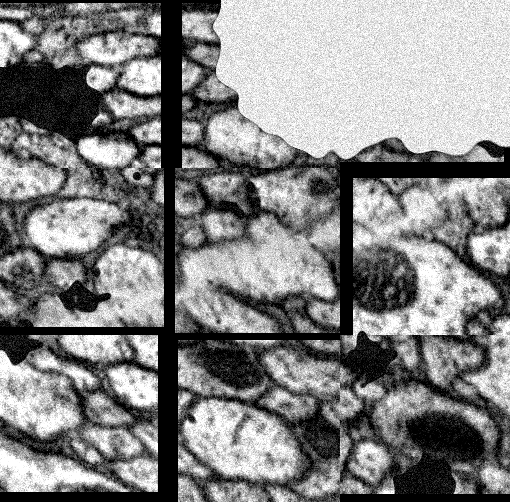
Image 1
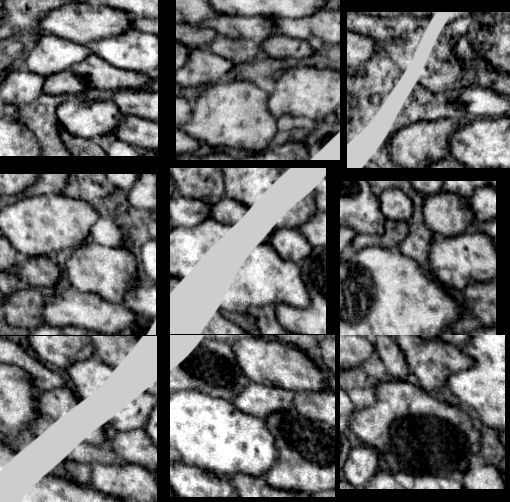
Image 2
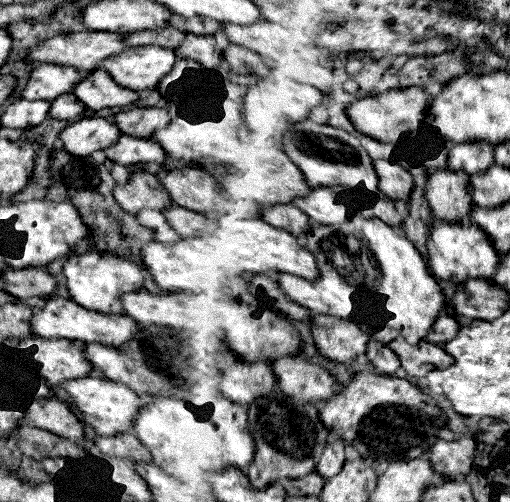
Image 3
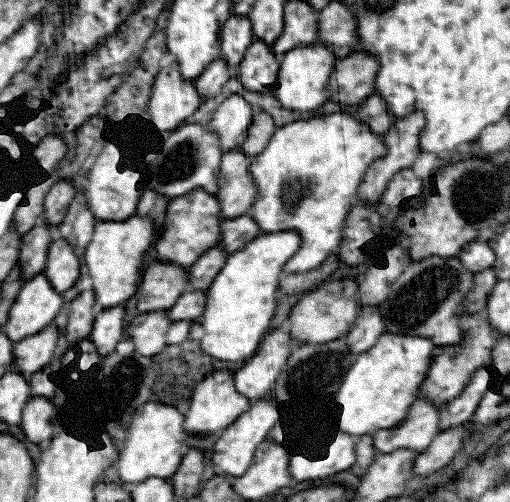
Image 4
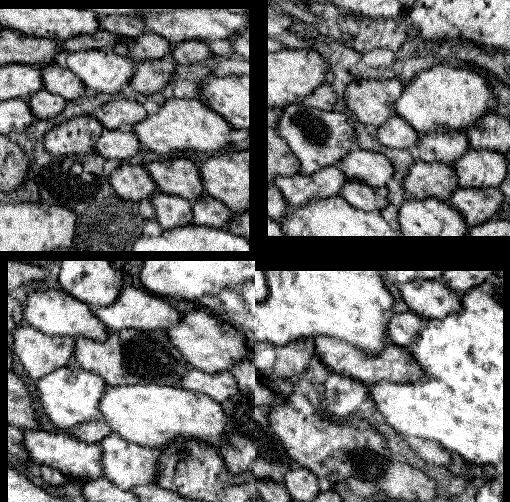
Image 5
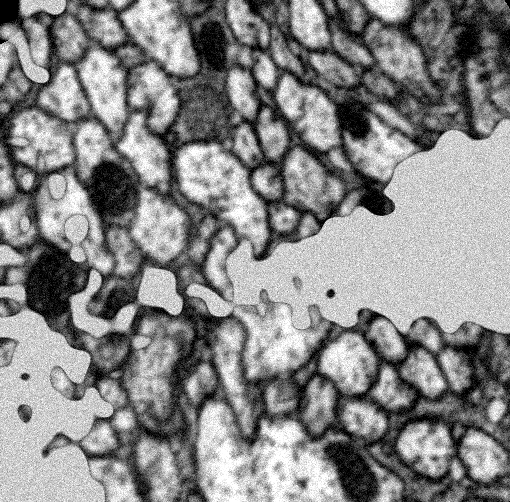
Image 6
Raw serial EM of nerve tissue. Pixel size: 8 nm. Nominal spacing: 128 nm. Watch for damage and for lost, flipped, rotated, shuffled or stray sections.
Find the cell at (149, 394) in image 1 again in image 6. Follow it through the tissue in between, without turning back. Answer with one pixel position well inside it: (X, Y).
(39, 141)

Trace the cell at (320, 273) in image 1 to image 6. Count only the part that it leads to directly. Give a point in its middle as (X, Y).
(211, 179)

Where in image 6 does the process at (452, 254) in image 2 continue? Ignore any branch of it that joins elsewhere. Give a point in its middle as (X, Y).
(351, 364)

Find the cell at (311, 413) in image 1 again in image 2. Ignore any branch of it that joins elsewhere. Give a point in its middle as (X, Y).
(258, 400)

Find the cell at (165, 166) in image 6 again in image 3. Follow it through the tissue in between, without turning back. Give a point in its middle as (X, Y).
(184, 310)

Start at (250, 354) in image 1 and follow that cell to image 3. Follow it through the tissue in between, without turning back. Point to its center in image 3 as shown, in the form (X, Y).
(159, 361)

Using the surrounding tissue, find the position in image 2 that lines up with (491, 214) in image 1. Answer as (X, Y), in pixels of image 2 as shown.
(463, 226)

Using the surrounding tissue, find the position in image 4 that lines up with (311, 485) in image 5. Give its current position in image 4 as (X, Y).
(476, 256)

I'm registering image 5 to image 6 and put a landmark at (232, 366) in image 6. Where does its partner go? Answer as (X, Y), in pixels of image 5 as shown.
(340, 358)

